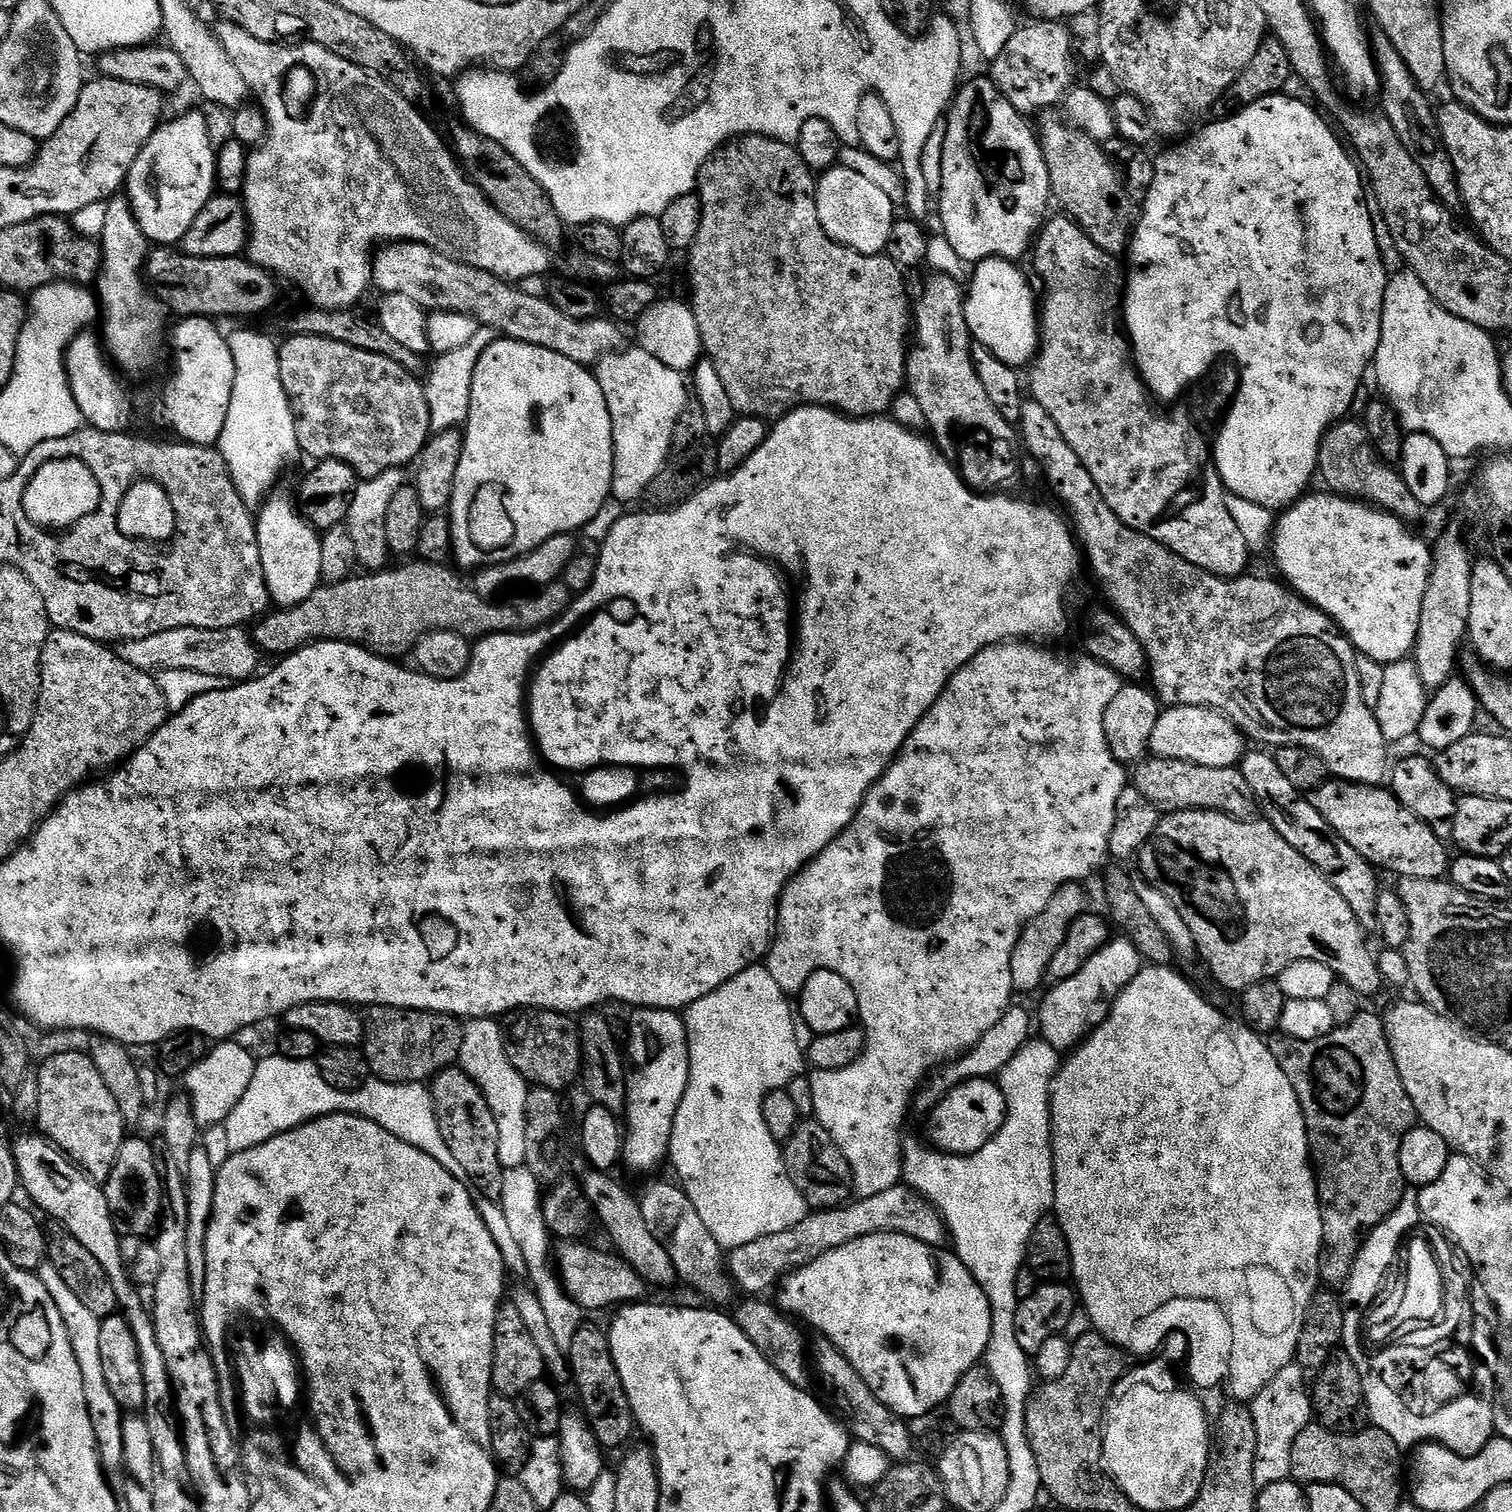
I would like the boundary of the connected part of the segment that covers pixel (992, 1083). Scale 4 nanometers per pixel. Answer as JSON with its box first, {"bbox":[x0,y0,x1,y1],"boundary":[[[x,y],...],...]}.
{"bbox":[928,1078,1007,1158],"boundary":[[[969,1078],[963,1084],[947,1089],[944,1100],[936,1104],[928,1120],[928,1136],[931,1147],[949,1152],[957,1158],[966,1158],[982,1150],[1002,1130],[1007,1116],[1006,1098],[999,1083],[992,1078]]]}

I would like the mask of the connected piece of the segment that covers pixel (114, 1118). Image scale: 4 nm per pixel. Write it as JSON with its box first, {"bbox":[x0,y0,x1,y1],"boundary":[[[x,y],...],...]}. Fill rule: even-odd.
{"bbox":[35,1051,126,1182],"boundary":[[[83,1051],[56,1052],[35,1073],[38,1082],[38,1114],[35,1123],[40,1124],[39,1131],[58,1150],[62,1150],[77,1164],[83,1172],[97,1182],[107,1180],[110,1170],[114,1170],[114,1162],[118,1158],[118,1150],[126,1139],[126,1125],[122,1118],[122,1110],[118,1110],[118,1102],[110,1095],[106,1082],[102,1082],[102,1074],[94,1066],[94,1062]]]}

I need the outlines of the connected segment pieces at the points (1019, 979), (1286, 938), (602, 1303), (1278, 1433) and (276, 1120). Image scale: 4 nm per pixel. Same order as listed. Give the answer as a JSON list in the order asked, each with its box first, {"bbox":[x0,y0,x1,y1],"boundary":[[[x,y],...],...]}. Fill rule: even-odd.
[{"bbox":[1010,882,1089,993],"boundary":[[[1080,882],[1063,884],[1054,894],[1054,898],[1046,902],[1046,910],[1042,910],[1038,918],[1029,920],[1021,927],[1020,937],[1014,946],[1014,954],[1010,958],[1012,986],[1017,993],[1032,992],[1040,983],[1045,983],[1048,967],[1054,953],[1058,951],[1058,946],[1062,946],[1062,941],[1066,938],[1066,930],[1070,930],[1070,926],[1074,926],[1076,919],[1084,915],[1089,907],[1084,887],[1085,885]]]},{"bbox":[1138,810,1382,998],"boundary":[[[1202,810],[1169,812],[1158,822],[1154,834],[1150,834],[1150,838],[1144,843],[1144,847],[1140,850],[1138,863],[1140,863],[1139,875],[1143,879],[1149,880],[1158,890],[1162,890],[1162,894],[1166,894],[1166,898],[1170,898],[1170,902],[1174,902],[1174,906],[1178,906],[1178,914],[1182,914],[1186,926],[1190,926],[1190,934],[1194,934],[1199,959],[1204,959],[1204,964],[1212,971],[1213,978],[1222,987],[1229,988],[1233,994],[1239,994],[1244,989],[1263,980],[1276,980],[1280,972],[1286,970],[1286,966],[1290,966],[1290,962],[1299,960],[1322,962],[1322,966],[1330,966],[1333,974],[1343,983],[1349,984],[1361,998],[1374,995],[1380,986],[1382,987],[1379,966],[1376,964],[1377,957],[1373,950],[1371,952],[1368,949],[1368,944],[1364,941],[1365,925],[1354,914],[1354,910],[1350,910],[1350,902],[1346,902],[1346,898],[1342,898],[1342,894],[1338,894],[1338,890],[1334,890],[1334,886],[1330,886],[1327,878],[1309,860],[1302,858],[1302,854],[1298,854],[1298,850],[1294,850],[1294,846],[1290,846],[1290,842],[1286,842],[1286,838],[1282,838],[1282,834],[1278,834],[1278,830],[1274,830],[1274,826],[1270,826],[1267,820],[1263,818],[1236,820],[1233,816],[1227,816],[1221,812]]]},{"bbox":[554,1240,650,1313],"boundary":[[[562,1240],[554,1248],[554,1267],[560,1282],[564,1285],[568,1296],[574,1298],[574,1302],[578,1302],[580,1308],[592,1313],[599,1308],[615,1309],[617,1306],[634,1304],[647,1297],[644,1295],[650,1290],[649,1282],[643,1280],[623,1257],[611,1251],[608,1253],[600,1248],[591,1248],[584,1243],[588,1242]]]},{"bbox":[1250,1362,1314,1489],"boundary":[[[1295,1362],[1288,1364],[1282,1370],[1278,1370],[1272,1381],[1250,1402],[1256,1431],[1254,1482],[1257,1489],[1291,1477],[1291,1451],[1295,1439],[1314,1420],[1310,1384],[1304,1379],[1306,1373],[1302,1366]]]},{"bbox":[224,1054,471,1184],"boundary":[[[279,1054],[271,1055],[257,1063],[254,1078],[250,1078],[250,1087],[246,1094],[242,1094],[242,1102],[238,1102],[238,1106],[234,1106],[234,1110],[230,1110],[224,1119],[231,1153],[270,1142],[270,1138],[278,1133],[289,1132],[291,1128],[298,1128],[321,1116],[355,1114],[382,1126],[382,1130],[390,1130],[394,1138],[410,1142],[410,1146],[422,1150],[422,1154],[430,1154],[430,1158],[442,1162],[442,1166],[446,1166],[446,1170],[450,1170],[450,1174],[454,1174],[454,1178],[463,1184],[471,1183],[466,1169],[458,1163],[454,1154],[450,1154],[450,1146],[446,1146],[446,1138],[442,1138],[432,1093],[424,1084],[391,1084],[372,1078],[355,1092],[343,1092],[322,1078],[315,1062],[294,1062]]]}]

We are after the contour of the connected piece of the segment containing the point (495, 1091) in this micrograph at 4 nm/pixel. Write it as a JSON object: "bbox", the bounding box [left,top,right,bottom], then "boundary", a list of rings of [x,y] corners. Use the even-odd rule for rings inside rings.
{"bbox":[459,1017,529,1168],"boundary":[[[493,1017],[472,1019],[463,1023],[462,1050],[459,1051],[459,1067],[474,1078],[483,1096],[495,1114],[498,1124],[498,1160],[505,1168],[521,1168],[526,1158],[526,1094],[529,1083],[514,1069],[505,1052],[501,1023]]]}

